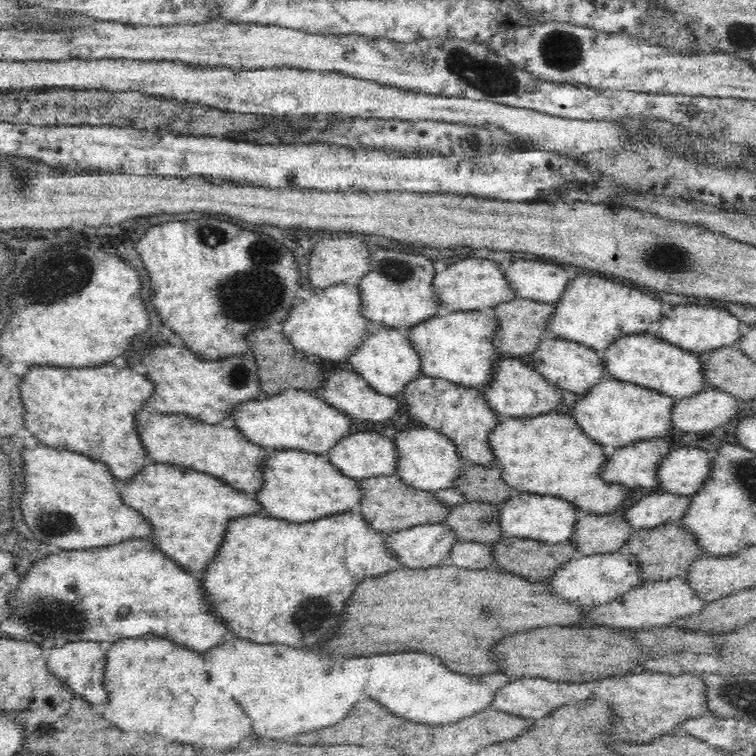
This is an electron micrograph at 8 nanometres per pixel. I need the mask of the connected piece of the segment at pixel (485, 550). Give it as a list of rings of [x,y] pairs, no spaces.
[[[456,541],[442,564],[466,570],[480,570],[490,568],[492,560],[492,548],[489,544]]]

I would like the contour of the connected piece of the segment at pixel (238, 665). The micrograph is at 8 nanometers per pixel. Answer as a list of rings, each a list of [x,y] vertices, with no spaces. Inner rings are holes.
[[[234,637],[212,646],[206,654],[202,654],[202,662],[204,670],[210,674],[210,682],[234,694],[236,702],[252,720],[252,728],[258,736],[290,738],[302,732],[332,726],[344,720],[344,716],[348,716],[352,706],[360,700],[360,690],[356,690],[356,686],[348,682],[348,674],[340,670],[338,662],[322,658],[312,650],[292,648],[284,643],[257,643]]]

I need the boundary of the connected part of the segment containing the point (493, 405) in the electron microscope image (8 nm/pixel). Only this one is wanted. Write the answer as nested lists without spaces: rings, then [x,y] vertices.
[[[503,356],[493,364],[492,375],[481,388],[488,408],[498,416],[500,422],[508,418],[536,416],[558,410],[563,407],[561,389],[544,380],[532,366],[518,360],[518,357]]]

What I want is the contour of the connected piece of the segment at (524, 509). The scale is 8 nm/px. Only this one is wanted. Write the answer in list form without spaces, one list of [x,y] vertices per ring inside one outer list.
[[[514,492],[510,498],[500,504],[500,532],[502,537],[518,537],[556,544],[570,539],[574,524],[576,524],[576,509],[570,502],[560,497],[550,497],[541,494]]]

